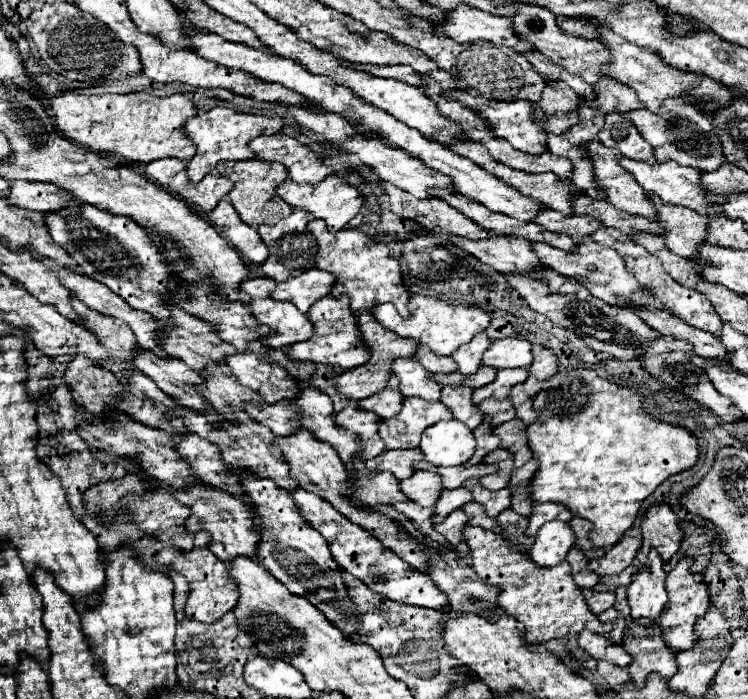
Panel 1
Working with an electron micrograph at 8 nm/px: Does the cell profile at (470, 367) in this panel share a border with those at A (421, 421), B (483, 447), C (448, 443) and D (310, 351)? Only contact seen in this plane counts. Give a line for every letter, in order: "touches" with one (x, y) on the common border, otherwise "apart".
A: apart
B: apart
C: apart
D: apart

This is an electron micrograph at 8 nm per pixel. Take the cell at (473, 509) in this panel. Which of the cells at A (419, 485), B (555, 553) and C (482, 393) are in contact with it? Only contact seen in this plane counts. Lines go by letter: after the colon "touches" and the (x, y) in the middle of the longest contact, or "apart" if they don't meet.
A: apart
B: apart
C: apart

